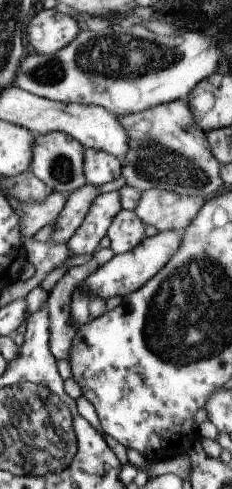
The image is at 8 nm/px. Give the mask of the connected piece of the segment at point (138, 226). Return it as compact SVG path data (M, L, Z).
M122 209L110 223L107 230L110 247L115 254L132 250L142 242L146 232L145 224L132 211Z

